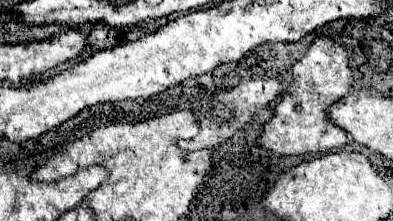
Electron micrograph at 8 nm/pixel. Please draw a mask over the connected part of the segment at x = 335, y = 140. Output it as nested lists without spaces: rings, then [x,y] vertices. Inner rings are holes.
[[[315,39],[305,57],[291,69],[291,83],[275,107],[273,117],[263,125],[257,145],[279,155],[303,155],[341,149],[347,143],[347,133],[333,127],[327,119],[327,107],[349,93],[353,75],[349,69],[349,53],[331,39]]]

